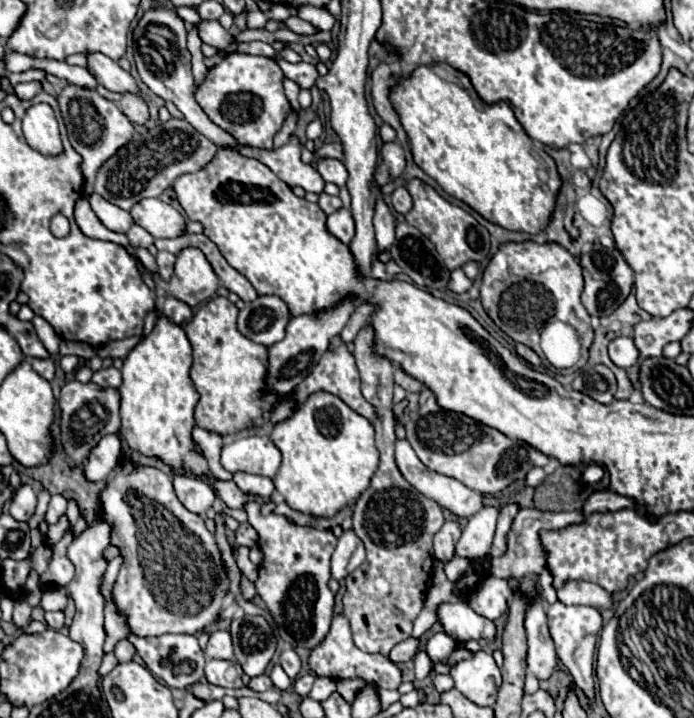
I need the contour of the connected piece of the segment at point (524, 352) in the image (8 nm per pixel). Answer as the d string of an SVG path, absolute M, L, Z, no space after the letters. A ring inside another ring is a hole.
M516 344L516 352L518 352L526 362L530 362L532 366L540 366L540 364L542 364L542 360L538 358L538 354L536 354L534 350L530 350L528 346L524 346L524 344Z

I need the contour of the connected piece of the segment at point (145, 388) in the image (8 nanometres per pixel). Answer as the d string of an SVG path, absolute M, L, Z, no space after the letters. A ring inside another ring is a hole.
M160 316L154 330L144 336L124 358L122 366L122 386L120 386L120 416L122 428L120 434L128 442L132 450L142 452L144 456L156 456L170 464L172 468L184 466L198 474L208 474L208 478L216 484L220 498L226 502L228 508L240 508L248 502L270 502L270 498L250 496L234 482L222 482L214 478L208 470L206 458L192 450L192 428L194 428L194 406L198 402L198 392L194 390L188 370L192 366L192 346L186 338L182 326L174 326L170 318Z

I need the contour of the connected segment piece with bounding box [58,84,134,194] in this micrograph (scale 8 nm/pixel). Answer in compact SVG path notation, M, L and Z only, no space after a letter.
M68 84L58 94L58 104L60 104L60 112L62 112L62 118L64 118L64 124L68 128L70 144L82 156L82 172L84 172L84 180L86 180L84 192L86 194L92 194L92 184L94 184L96 170L120 146L124 146L132 138L132 134L134 134L132 122L126 118L126 114L122 114L122 110L114 102L102 98L92 88L82 88L82 86Z

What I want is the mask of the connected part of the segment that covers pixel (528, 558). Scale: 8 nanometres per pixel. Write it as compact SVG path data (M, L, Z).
M522 508L512 522L506 554L492 560L488 574L498 576L498 578L516 578L516 580L520 580L524 576L538 576L546 568L546 550L542 550L542 538L538 538L538 534L542 530L562 530L572 524L582 524L584 520L586 520L584 510L550 514L550 512L540 512L536 508Z

